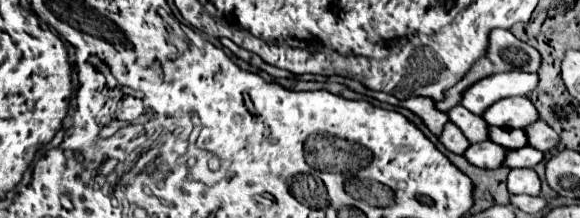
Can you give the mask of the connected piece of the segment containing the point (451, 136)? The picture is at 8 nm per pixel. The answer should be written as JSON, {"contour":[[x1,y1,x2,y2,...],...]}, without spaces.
{"contour":[[450,121,444,125,444,131,440,133,440,143,448,149,448,151,452,151,452,153,460,153,462,155,462,151,466,151,466,145,470,145,470,143,466,143,466,139,462,137,462,131,458,131]]}

